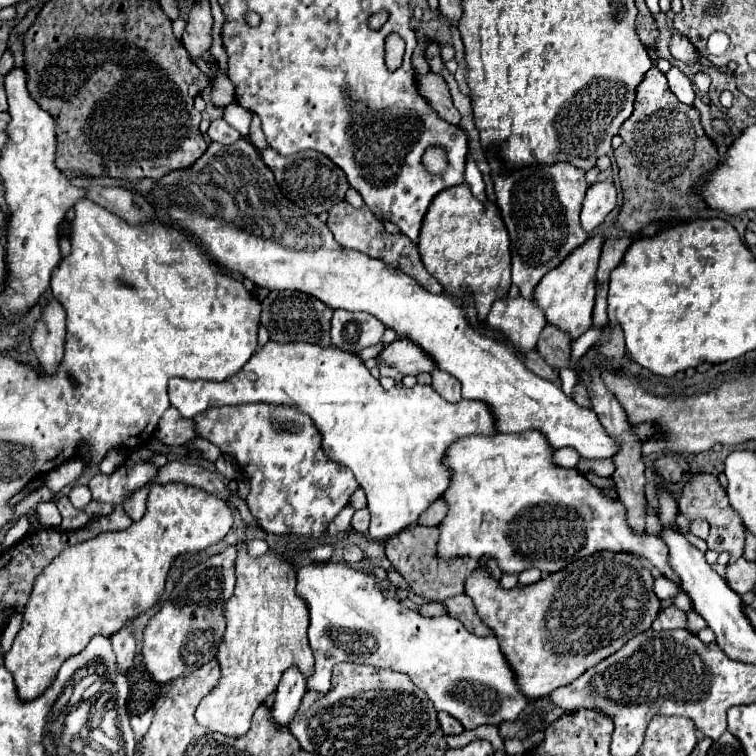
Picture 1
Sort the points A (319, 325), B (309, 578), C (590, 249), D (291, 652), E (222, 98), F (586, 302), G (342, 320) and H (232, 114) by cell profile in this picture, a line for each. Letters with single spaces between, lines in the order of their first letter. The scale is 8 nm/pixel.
A
B
C F
D
E
G
H

